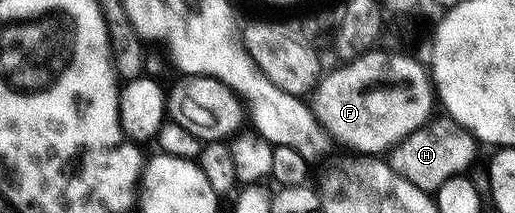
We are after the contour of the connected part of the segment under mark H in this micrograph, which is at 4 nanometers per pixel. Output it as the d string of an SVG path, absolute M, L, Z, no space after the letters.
M436 117L391 148L390 165L406 181L410 181L410 185L418 185L418 189L435 193L447 179L467 172L467 167L476 159L476 147L477 140L467 129L447 117Z

